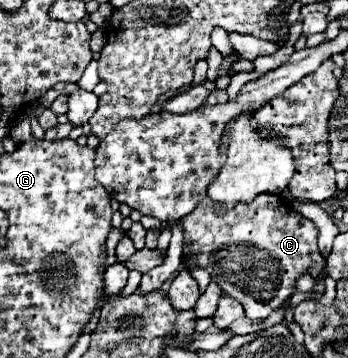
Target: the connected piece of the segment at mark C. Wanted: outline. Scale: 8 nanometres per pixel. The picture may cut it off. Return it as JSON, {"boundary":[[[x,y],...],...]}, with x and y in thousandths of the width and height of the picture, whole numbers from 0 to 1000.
{"boundary":[[[750,542],[716,570],[681,570],[670,587],[652,587],[647,598],[618,592],[618,570],[589,553],[566,581],[520,609],[526,631],[526,715],[532,715],[532,754],[543,754],[549,737],[572,749],[595,749],[606,765],[606,782],[629,793],[641,827],[675,832],[710,888],[750,888],[761,894],[784,866],[825,860],[830,832],[848,821],[848,788],[859,771],[888,765],[899,777],[917,771],[917,760],[934,743],[934,721],[917,709],[911,693],[911,637],[894,615],[848,598],[802,547]]]}

